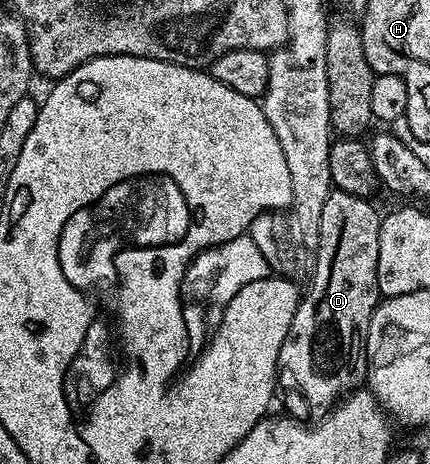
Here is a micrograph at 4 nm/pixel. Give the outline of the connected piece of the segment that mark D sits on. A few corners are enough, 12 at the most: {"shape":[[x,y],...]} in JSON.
{"shape":[[332,189],[279,370],[318,412],[367,376],[381,214]]}

